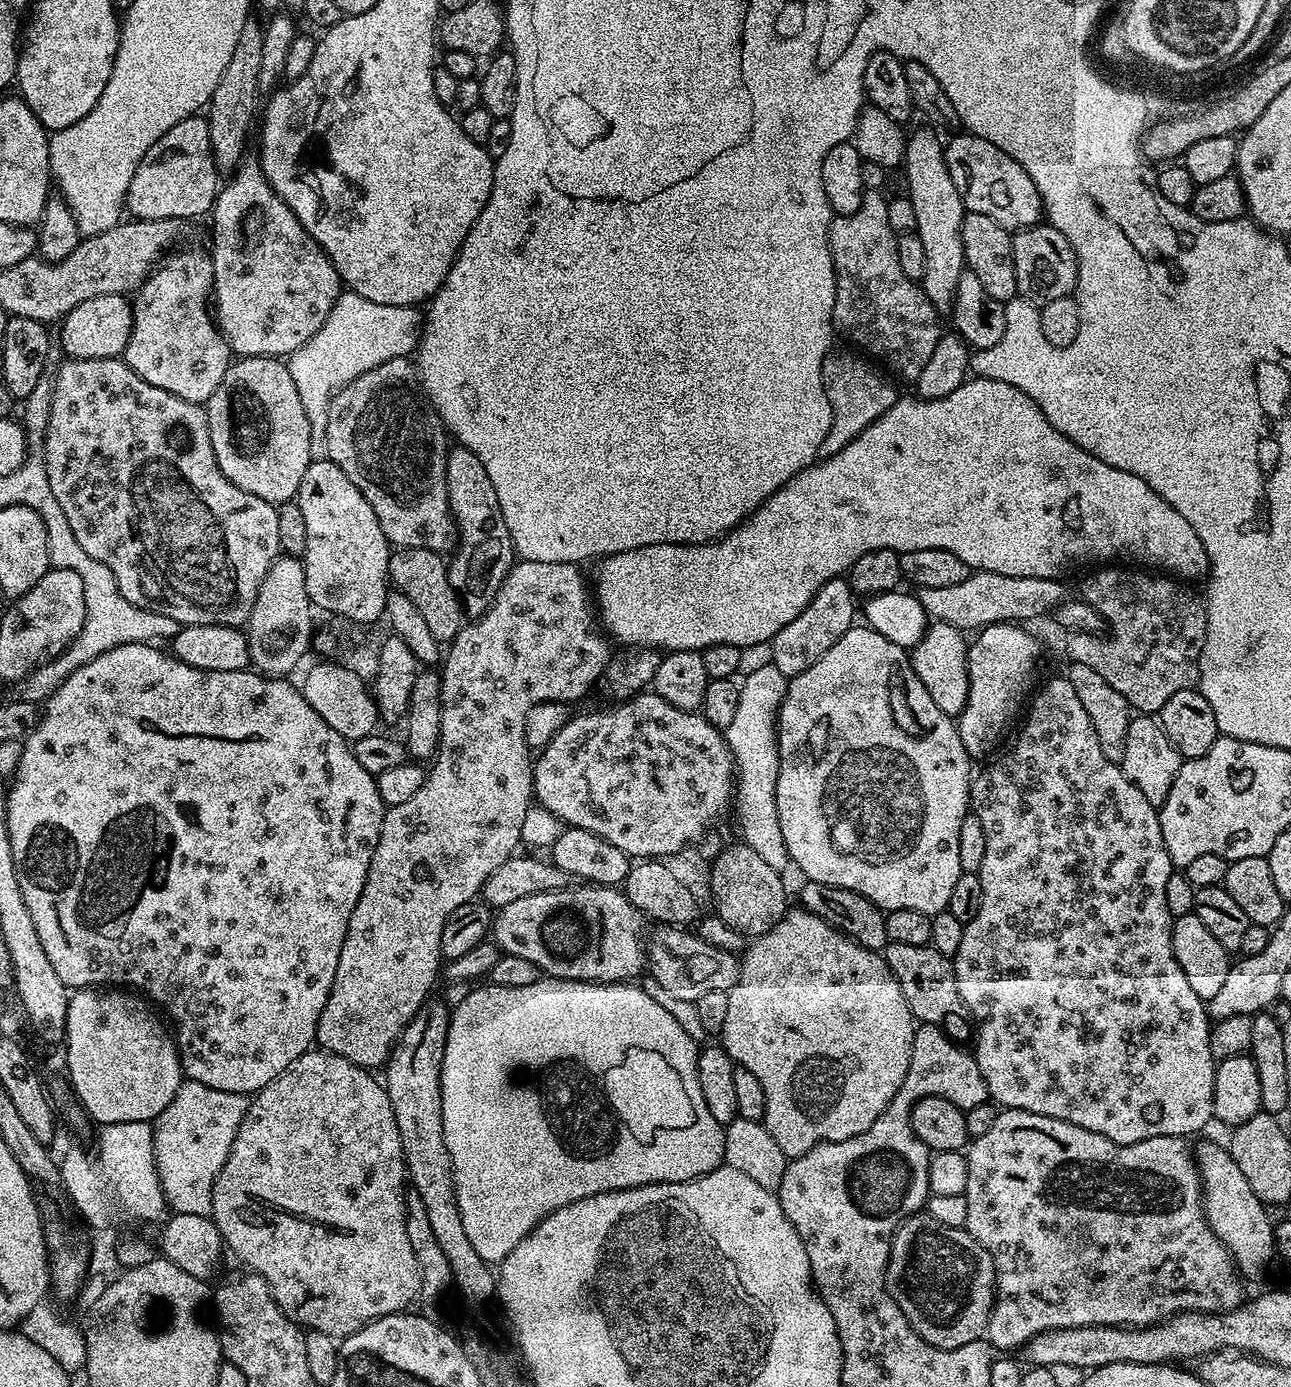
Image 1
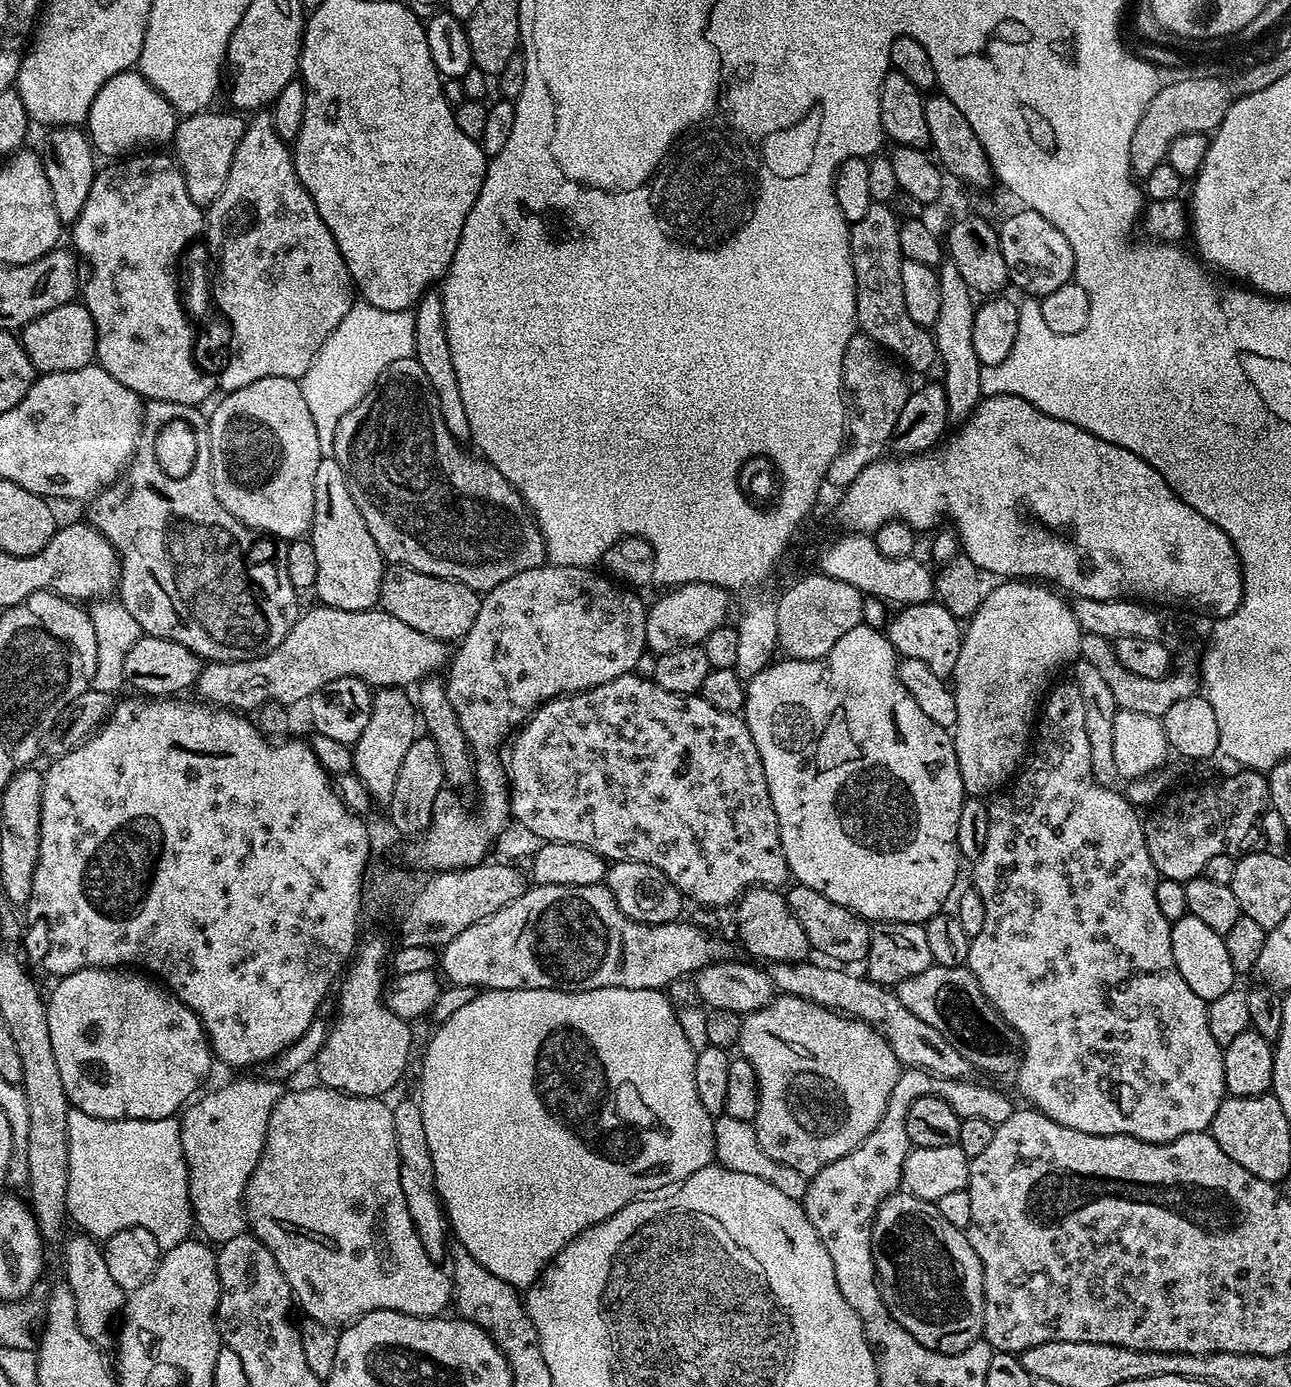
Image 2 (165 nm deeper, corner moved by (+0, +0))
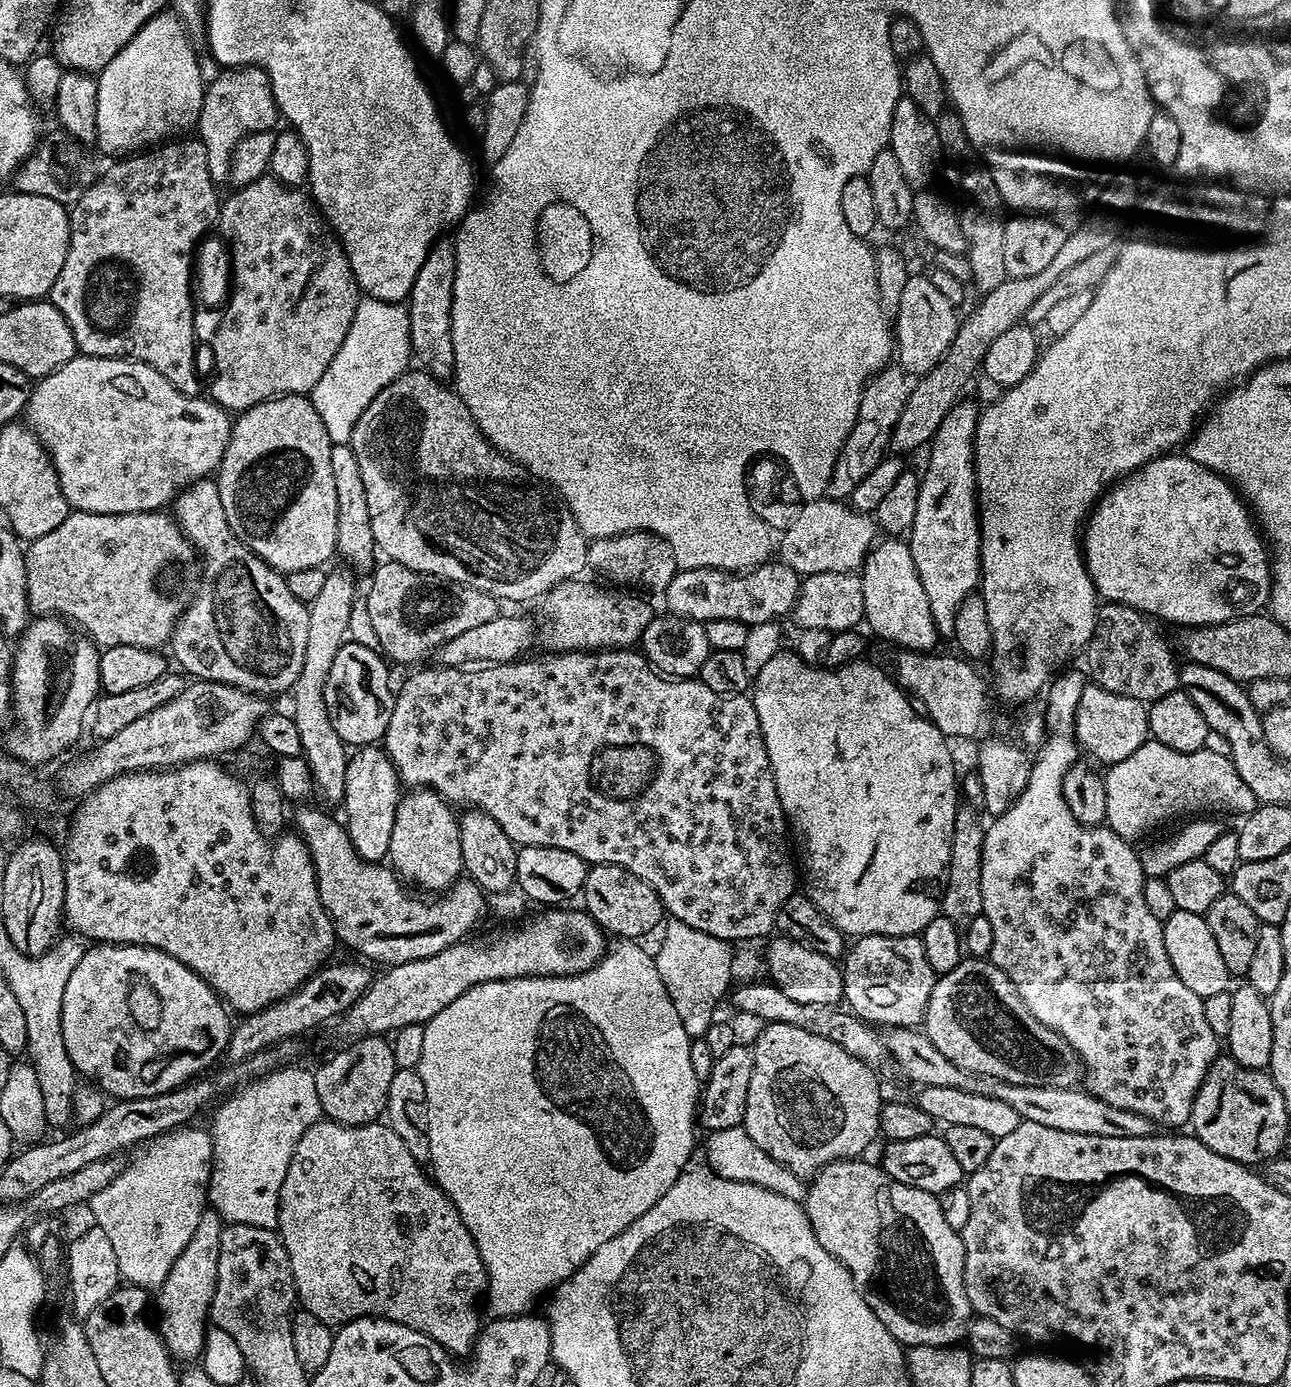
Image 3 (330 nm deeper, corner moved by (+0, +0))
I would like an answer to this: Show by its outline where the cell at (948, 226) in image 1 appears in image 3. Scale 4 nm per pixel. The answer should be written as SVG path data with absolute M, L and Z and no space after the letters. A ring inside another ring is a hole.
M961 399L942 418L942 426L934 434L927 449L928 465L920 476L918 490L918 510L914 514L914 526L906 543L914 558L914 570L922 578L922 590L926 590L926 602L930 602L930 614L934 614L934 626L941 637L955 637L954 624L958 610L968 596L980 587L980 514L976 495L976 423L980 421L981 409L976 408L977 401Z

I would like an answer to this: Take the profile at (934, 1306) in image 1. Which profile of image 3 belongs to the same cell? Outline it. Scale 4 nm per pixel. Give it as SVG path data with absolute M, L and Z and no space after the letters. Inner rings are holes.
M853 1158L851 1160L836 1160L811 1177L802 1203L818 1242L822 1242L826 1251L835 1260L846 1266L846 1270L854 1278L857 1290L862 1294L866 1306L870 1306L870 1310L874 1310L874 1314L878 1314L878 1322L882 1322L882 1326L886 1326L886 1330L890 1330L890 1334L900 1345L947 1348L959 1345L965 1339L974 1313L964 1285L964 1243L959 1232L954 1231L946 1222L937 1193L918 1190L914 1186L906 1186L902 1182L890 1178L890 1174L886 1174L879 1163L867 1164L864 1158Z

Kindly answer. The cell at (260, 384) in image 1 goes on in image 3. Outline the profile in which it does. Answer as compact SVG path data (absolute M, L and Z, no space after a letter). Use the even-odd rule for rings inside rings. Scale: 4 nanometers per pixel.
M307 395L302 396L275 396L273 400L267 400L261 404L250 406L245 412L239 413L232 420L232 433L226 442L226 450L222 454L220 467L214 473L214 483L218 490L218 498L222 498L222 510L226 514L226 522L230 530L254 553L259 560L281 574L289 574L300 570L310 570L327 565L331 556L337 555L336 534L338 500L334 494L334 476L330 470L330 454L332 453L332 439L326 434L326 428L322 426L322 418L318 418L318 410L314 410L311 399Z

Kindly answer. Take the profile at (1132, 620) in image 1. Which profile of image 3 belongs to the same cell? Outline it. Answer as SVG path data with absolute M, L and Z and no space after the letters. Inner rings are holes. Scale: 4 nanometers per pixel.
M1108 606L1105 609L1099 617L1094 637L1095 643L1100 643L1095 683L1114 694L1145 702L1161 700L1166 694L1177 691L1180 688L1180 668L1172 657L1171 646L1160 637L1156 629L1159 627L1133 608Z

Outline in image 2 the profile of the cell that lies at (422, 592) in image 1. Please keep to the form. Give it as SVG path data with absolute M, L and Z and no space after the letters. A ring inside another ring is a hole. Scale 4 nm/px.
M388 564L384 570L378 604L383 611L394 614L394 618L406 622L406 626L414 626L414 630L430 638L459 642L464 639L470 626L474 626L481 599L481 593L462 582L422 574L401 564Z

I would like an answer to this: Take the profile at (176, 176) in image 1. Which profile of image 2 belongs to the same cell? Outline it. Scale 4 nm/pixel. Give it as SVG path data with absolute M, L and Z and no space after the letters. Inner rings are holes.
M205 110L192 116L184 116L177 123L174 145L174 159L184 171L186 186L190 190L190 198L194 203L207 206L213 204L222 194L226 186L226 178L230 174L230 162L234 162L234 150L238 150L238 142L242 142L245 117L228 112L212 112Z

